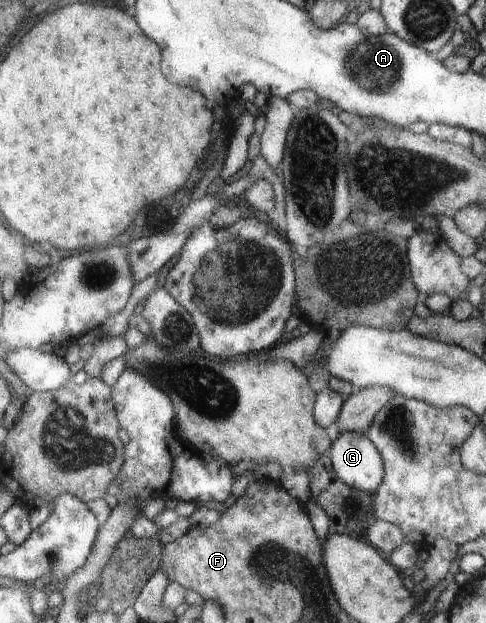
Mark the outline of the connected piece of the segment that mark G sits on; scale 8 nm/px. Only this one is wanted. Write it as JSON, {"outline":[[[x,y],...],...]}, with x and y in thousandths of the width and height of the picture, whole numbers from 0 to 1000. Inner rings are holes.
{"outline":[[[702,693],[675,722],[681,751],[706,777],[759,795],[788,767],[788,742],[780,726],[749,697]]]}

